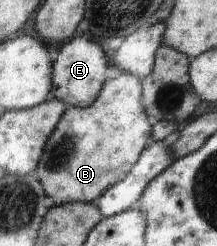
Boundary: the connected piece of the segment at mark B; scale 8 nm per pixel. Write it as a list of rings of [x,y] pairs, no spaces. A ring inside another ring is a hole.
[[[122,72],[120,77],[106,83],[102,95],[98,95],[98,103],[90,107],[70,107],[70,111],[66,111],[66,119],[58,123],[58,131],[54,131],[50,143],[46,143],[46,155],[42,155],[38,171],[30,173],[34,179],[42,179],[46,195],[54,199],[54,205],[96,201],[132,169],[152,133],[140,97],[140,78]]]

